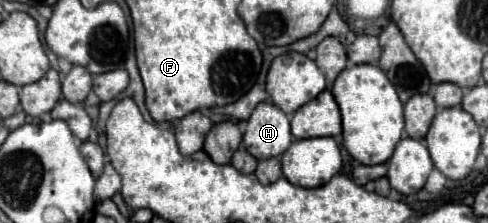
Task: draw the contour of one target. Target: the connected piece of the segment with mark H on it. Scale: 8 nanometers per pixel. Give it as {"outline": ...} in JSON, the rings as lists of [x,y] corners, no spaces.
{"outline":[[[272,102],[258,104],[248,118],[244,132],[246,150],[258,160],[266,160],[280,156],[290,146],[290,142],[292,134],[288,116]]]}

